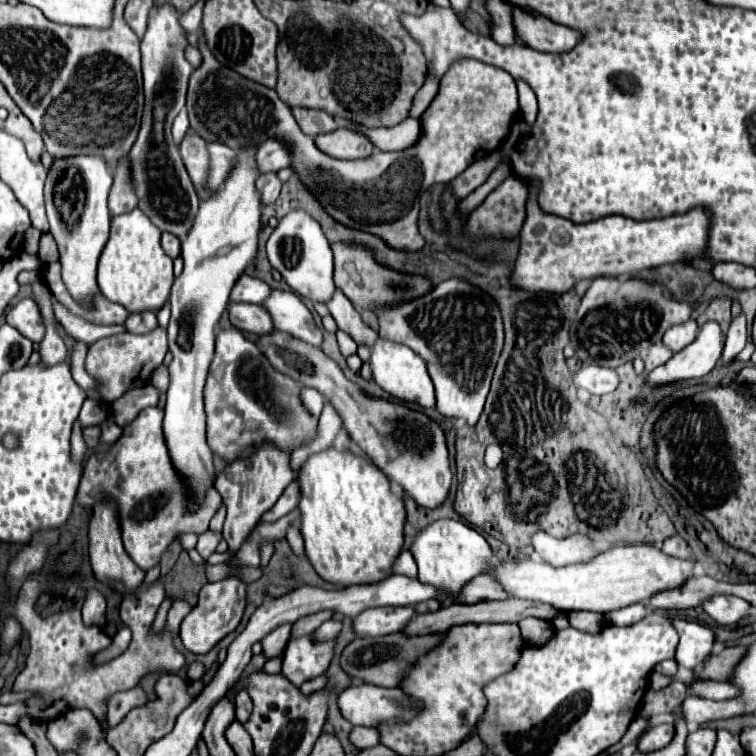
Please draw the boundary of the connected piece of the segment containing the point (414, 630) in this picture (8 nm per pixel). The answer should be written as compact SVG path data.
M483 600L477 604L445 604L441 606L437 612L429 612L429 614L419 614L415 616L409 624L407 624L407 632L409 634L433 634L433 632L447 632L453 626L461 626L461 624L495 624L495 622L519 622L527 616L537 616L543 620L551 620L559 610L543 604L543 602L531 602L531 600Z

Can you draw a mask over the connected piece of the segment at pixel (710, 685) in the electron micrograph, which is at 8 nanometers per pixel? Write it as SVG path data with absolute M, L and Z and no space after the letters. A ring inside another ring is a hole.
M693 680L693 684L689 682L689 688L693 694L699 696L707 696L711 700L727 700L735 696L735 686L729 682L711 682L711 680Z

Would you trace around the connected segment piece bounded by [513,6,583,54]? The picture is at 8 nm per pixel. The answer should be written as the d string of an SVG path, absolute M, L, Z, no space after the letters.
M513 8L513 24L515 32L529 44L529 48L549 54L569 52L583 40L579 30L561 26L551 22L549 18L529 10L529 8Z

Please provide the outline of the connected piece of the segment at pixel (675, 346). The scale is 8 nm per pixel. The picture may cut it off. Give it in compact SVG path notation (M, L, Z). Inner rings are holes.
M689 318L687 322L669 328L663 336L663 344L667 348L671 348L673 352L679 352L687 344L691 344L695 340L695 336L697 336L697 322L693 318Z

